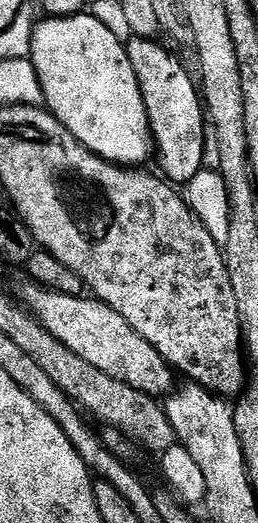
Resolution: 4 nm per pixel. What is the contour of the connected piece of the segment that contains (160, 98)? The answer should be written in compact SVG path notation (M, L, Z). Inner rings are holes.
M133 37L126 46L130 65L134 65L134 77L138 77L142 101L146 105L154 147L158 155L160 151L159 170L165 180L184 185L198 170L198 152L206 131L204 112L198 102L198 87L193 76L191 79L187 69L166 48L159 47L158 44L156 39Z

